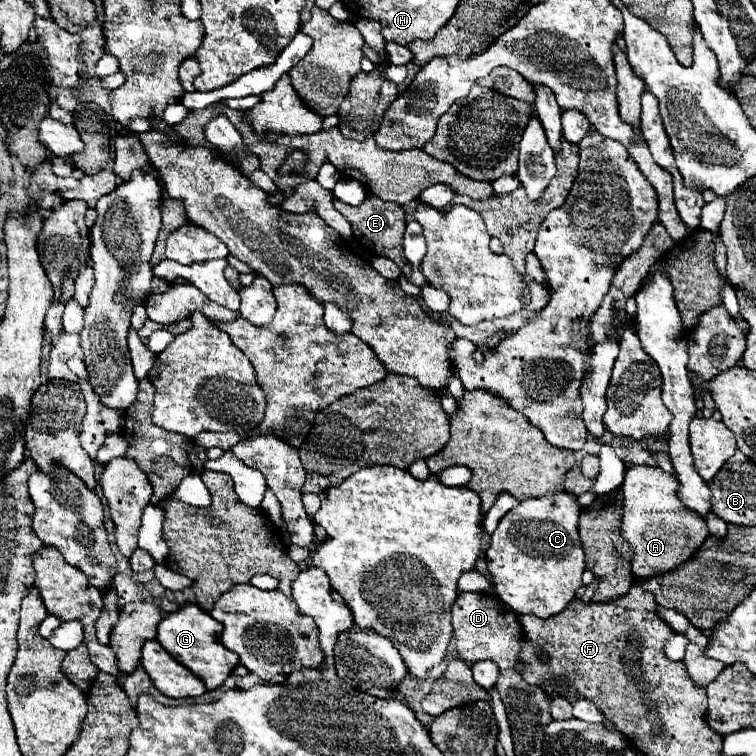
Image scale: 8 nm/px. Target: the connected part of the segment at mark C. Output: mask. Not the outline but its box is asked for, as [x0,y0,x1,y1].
[486,492,586,618]

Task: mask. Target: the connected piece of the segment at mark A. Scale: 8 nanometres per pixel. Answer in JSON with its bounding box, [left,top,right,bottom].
[622,466,710,578]

